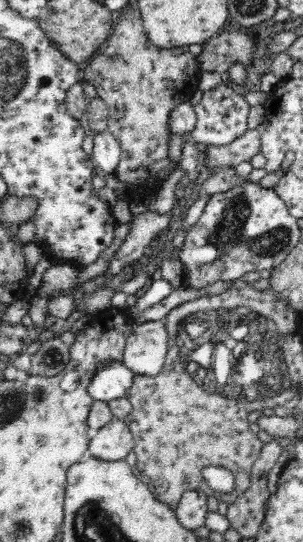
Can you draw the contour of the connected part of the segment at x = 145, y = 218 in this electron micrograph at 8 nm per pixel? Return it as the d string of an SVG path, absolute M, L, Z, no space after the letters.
M147 210L145 213L141 213L141 215L133 216L129 235L115 250L101 278L117 277L130 264L133 265L140 260L144 260L143 249L149 245L149 241L154 236L155 229L160 229L163 222L168 221L168 217L169 212L159 216L156 213L149 213Z

